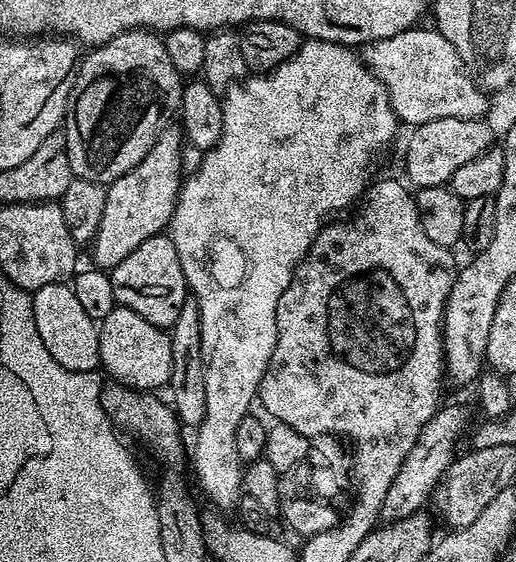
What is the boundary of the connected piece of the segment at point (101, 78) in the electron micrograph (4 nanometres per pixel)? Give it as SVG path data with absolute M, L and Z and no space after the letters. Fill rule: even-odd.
M131 29L119 33L106 45L95 46L92 53L79 62L76 81L72 84L72 95L68 99L68 112L62 122L66 139L66 151L70 155L70 171L73 178L81 177L90 183L105 187L129 173L154 147L158 135L169 128L168 121L177 116L180 96L184 90L182 75L170 63L170 54L159 32L150 29Z

